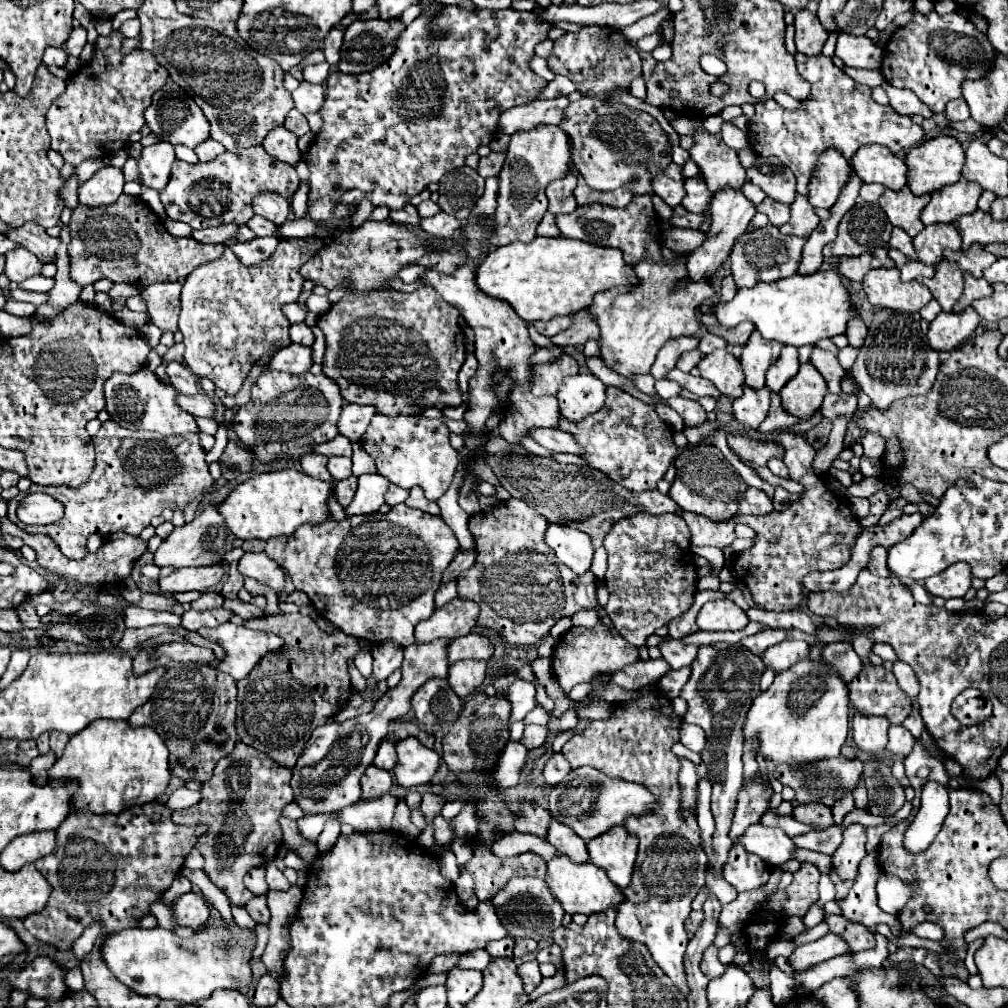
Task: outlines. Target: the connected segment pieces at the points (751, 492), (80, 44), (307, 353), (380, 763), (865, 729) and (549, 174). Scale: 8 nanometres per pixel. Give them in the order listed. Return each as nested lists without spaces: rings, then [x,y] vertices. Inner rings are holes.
[[[747,489],[745,499],[739,503],[739,513],[743,515],[767,515],[773,509],[773,499],[759,489]]]
[[[83,27],[73,29],[73,33],[69,35],[69,39],[67,39],[67,43],[65,43],[67,53],[79,57],[81,51],[83,51],[83,47],[85,47],[85,43],[87,43],[87,31],[85,31]]]
[[[295,343],[277,351],[267,363],[267,371],[285,371],[293,375],[303,375],[309,371],[309,367],[311,367],[311,347]]]
[[[387,737],[387,739],[381,741],[373,763],[381,769],[387,769],[387,771],[391,771],[395,767],[395,739]]]
[[[855,713],[853,741],[869,757],[879,757],[887,747],[889,721],[885,717],[865,717]]]
[[[537,125],[537,129],[513,133],[507,149],[507,159],[499,175],[499,193],[497,193],[497,235],[491,239],[491,247],[509,245],[513,241],[531,241],[535,237],[535,227],[547,211],[545,187],[561,179],[567,173],[569,161],[569,139],[557,125]]]

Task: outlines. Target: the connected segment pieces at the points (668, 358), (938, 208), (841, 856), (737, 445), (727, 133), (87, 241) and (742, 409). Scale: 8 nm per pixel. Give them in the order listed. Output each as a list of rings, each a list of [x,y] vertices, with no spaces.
[[[679,337],[675,341],[669,341],[667,345],[663,345],[663,349],[659,351],[653,367],[651,367],[651,375],[659,381],[659,379],[667,379],[667,373],[671,369],[675,369],[677,361],[679,361],[679,355],[683,351],[689,351],[689,349],[695,349],[699,345],[699,341],[695,337]]]
[[[959,179],[953,185],[947,185],[931,195],[931,203],[921,211],[921,221],[925,225],[935,223],[953,223],[961,215],[977,211],[977,201],[983,189],[967,179]]]
[[[851,823],[843,831],[843,841],[833,853],[833,865],[841,879],[853,879],[857,875],[857,867],[865,857],[865,825]]]
[[[729,435],[727,441],[729,441],[729,449],[739,457],[739,461],[755,469],[767,467],[769,459],[781,457],[785,453],[785,449],[777,443],[761,443],[743,435]]]
[[[725,123],[721,133],[723,133],[723,141],[725,141],[725,145],[729,145],[729,147],[735,149],[735,151],[741,151],[741,149],[745,149],[745,147],[749,145],[749,143],[747,143],[747,135],[745,135],[745,131],[733,127],[731,123]]]
[[[121,195],[117,203],[101,207],[77,205],[71,215],[71,281],[81,287],[95,283],[101,277],[113,283],[131,283],[139,289],[155,282],[179,281],[185,279],[191,269],[205,265],[207,261],[217,261],[223,255],[223,245],[201,243],[191,237],[173,237],[163,221],[139,199],[131,195]]]
[[[745,387],[743,395],[739,399],[733,399],[733,417],[739,423],[757,429],[761,425],[761,421],[767,417],[769,395],[771,395],[769,389],[753,391],[753,389]]]

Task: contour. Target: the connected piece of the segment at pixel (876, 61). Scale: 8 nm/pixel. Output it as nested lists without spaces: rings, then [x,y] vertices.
[[[839,33],[835,55],[849,67],[855,69],[879,69],[883,59],[883,49],[877,47],[869,37],[855,37],[849,33]]]

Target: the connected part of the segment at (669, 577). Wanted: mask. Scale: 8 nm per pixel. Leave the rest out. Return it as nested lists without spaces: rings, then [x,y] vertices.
[[[637,513],[637,517],[623,517],[623,521],[615,521],[611,533],[603,539],[603,547],[607,549],[607,563],[609,569],[605,573],[605,585],[609,589],[609,603],[605,605],[607,615],[611,617],[615,629],[635,647],[645,645],[647,637],[655,633],[661,625],[667,625],[671,619],[685,613],[697,591],[697,573],[689,553],[689,529],[687,523],[677,517],[675,513],[651,515],[651,513]]]

